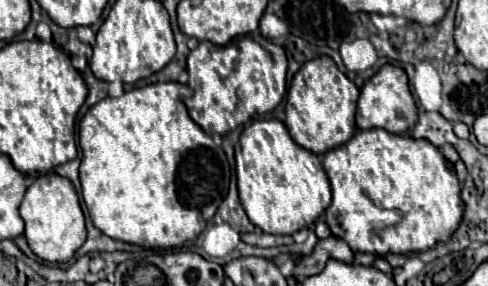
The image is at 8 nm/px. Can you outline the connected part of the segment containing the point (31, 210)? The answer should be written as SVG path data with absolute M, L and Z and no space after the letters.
M54 172L42 174L32 182L32 186L24 194L20 216L26 222L24 236L28 240L28 246L46 262L68 262L86 240L84 214L78 194L68 178L62 178Z

